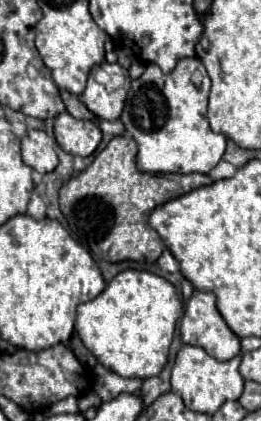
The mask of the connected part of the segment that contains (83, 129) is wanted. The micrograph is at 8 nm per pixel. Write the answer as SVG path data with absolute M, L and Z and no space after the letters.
M65 111L55 117L55 139L63 151L89 157L101 143L101 129L95 121L79 121Z

